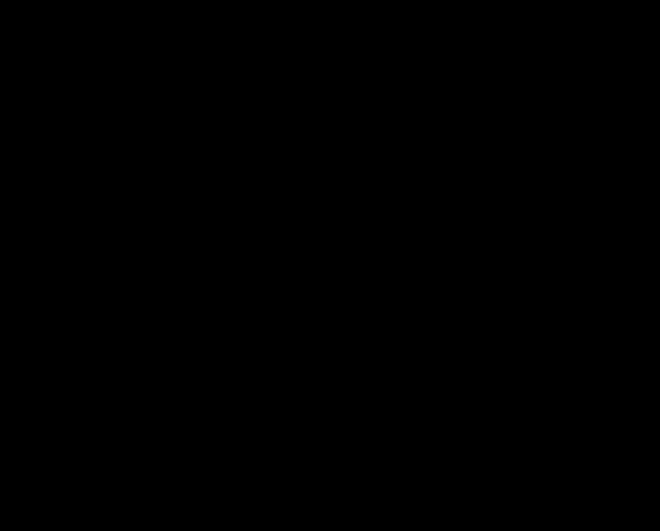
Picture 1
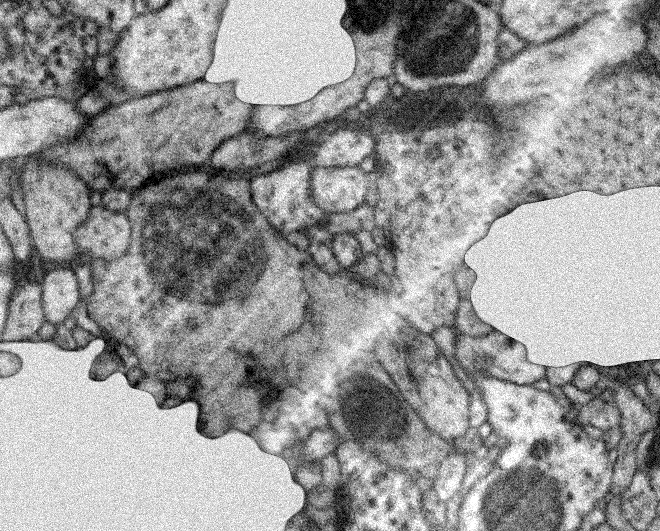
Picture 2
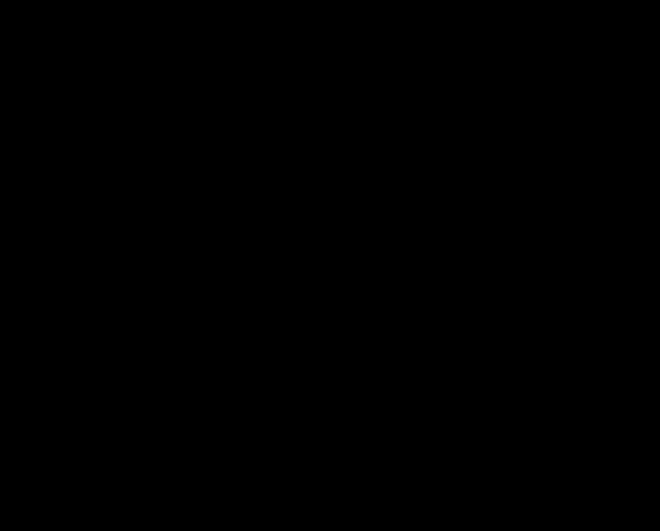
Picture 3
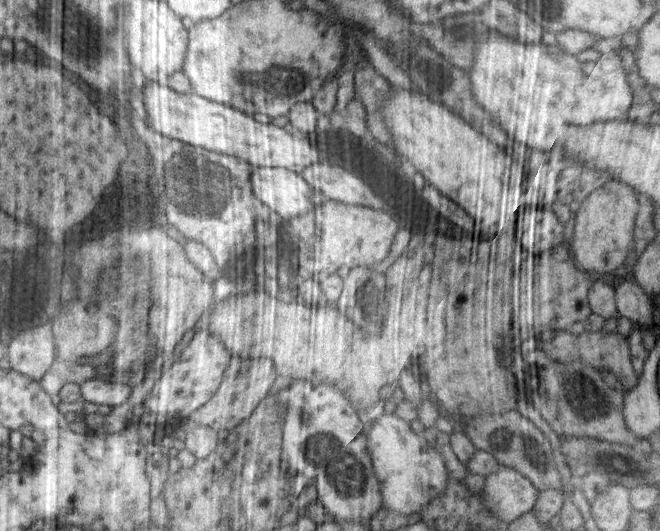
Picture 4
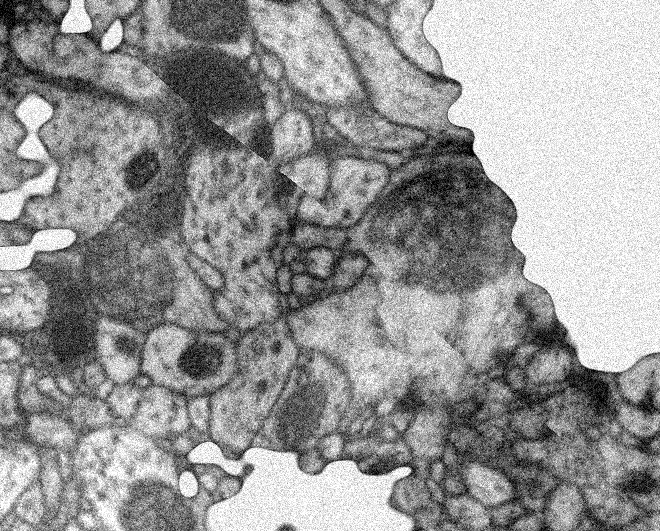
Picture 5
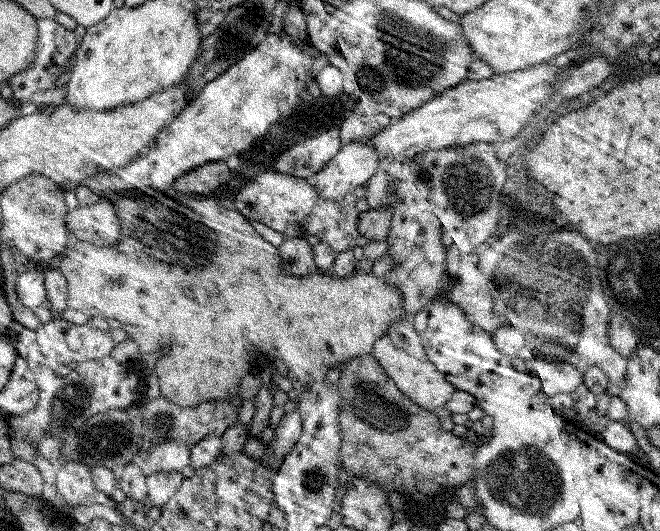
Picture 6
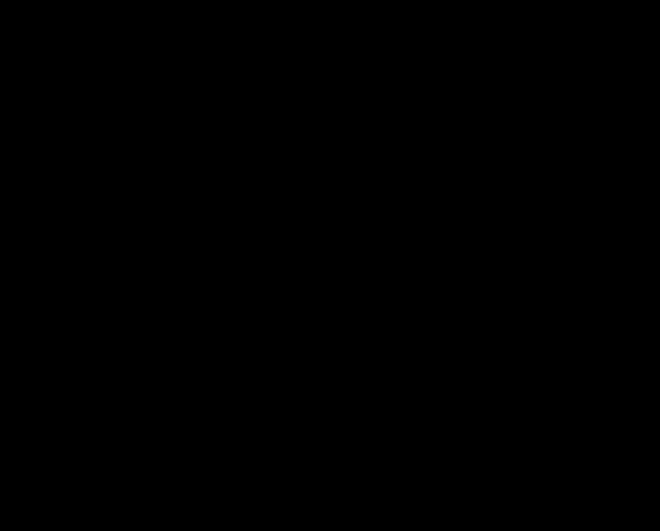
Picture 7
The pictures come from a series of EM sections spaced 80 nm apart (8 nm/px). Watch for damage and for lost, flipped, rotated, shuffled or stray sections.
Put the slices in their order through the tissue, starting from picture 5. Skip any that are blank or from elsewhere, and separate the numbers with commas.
5, 2, 6, 4

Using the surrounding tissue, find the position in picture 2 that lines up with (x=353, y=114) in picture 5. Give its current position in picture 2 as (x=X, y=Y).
(x=291, y=122)

